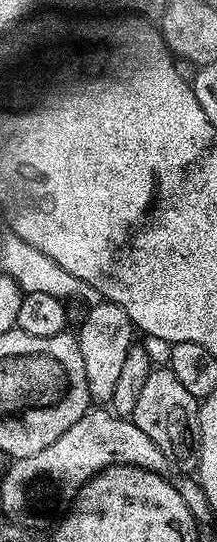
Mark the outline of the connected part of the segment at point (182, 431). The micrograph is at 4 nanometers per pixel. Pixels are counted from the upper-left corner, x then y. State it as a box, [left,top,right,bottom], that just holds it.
[132,366,200,473]

